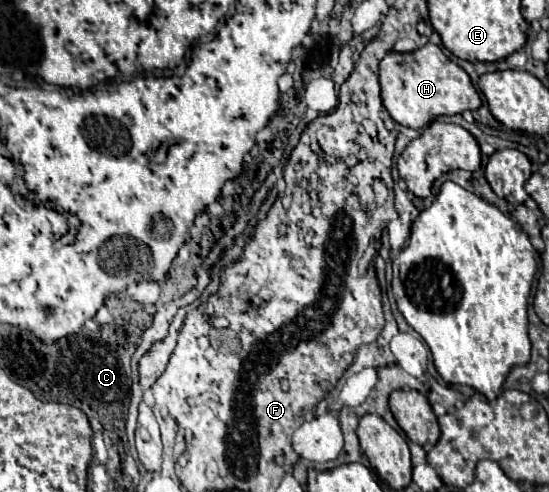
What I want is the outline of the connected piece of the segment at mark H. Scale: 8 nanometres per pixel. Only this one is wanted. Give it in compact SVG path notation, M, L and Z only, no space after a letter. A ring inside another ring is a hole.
M431 43L411 53L387 53L379 63L379 83L381 99L389 115L411 129L427 127L439 115L457 115L481 107L481 97L467 73Z

